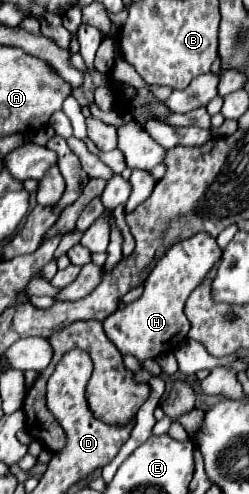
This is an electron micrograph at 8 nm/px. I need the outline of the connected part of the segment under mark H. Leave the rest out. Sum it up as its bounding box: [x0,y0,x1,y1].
[103,233,221,361]

